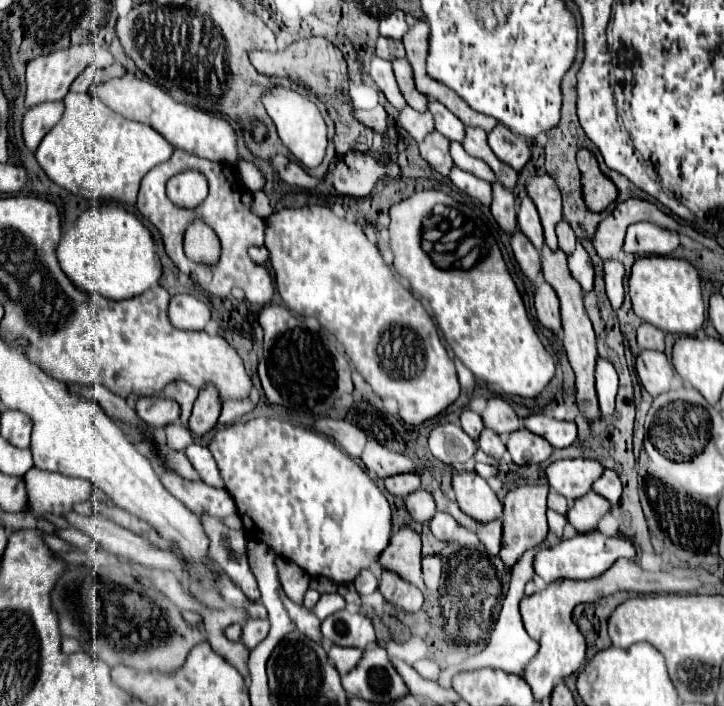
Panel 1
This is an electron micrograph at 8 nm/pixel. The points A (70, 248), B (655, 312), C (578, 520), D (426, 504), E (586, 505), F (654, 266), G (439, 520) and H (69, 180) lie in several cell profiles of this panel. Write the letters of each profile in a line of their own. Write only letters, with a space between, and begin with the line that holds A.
A
B F
C E
D
G
H

